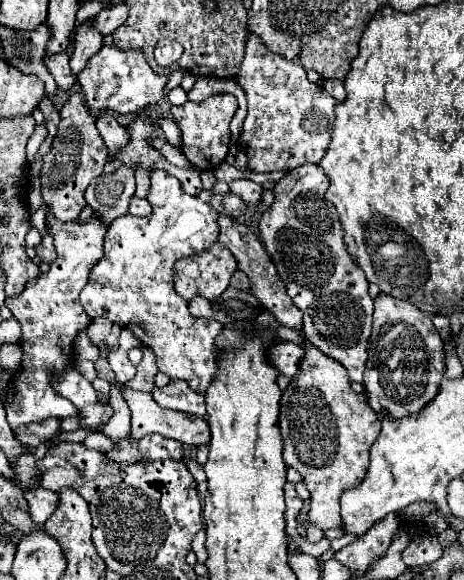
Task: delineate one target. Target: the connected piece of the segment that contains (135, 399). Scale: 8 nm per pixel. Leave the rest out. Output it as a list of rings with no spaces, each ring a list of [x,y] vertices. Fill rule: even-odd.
[[[101,357],[99,361],[95,361],[95,371],[97,371],[97,377],[105,379],[109,385],[115,385],[121,393],[123,393],[123,399],[127,401],[129,409],[131,411],[131,437],[145,437],[145,435],[153,435],[153,433],[159,433],[163,437],[171,437],[171,439],[177,439],[181,443],[187,443],[187,445],[201,445],[201,443],[209,443],[209,425],[203,417],[193,417],[189,413],[181,413],[181,411],[169,411],[165,407],[159,407],[155,401],[153,401],[153,395],[151,393],[145,393],[145,391],[137,391],[137,389],[129,389],[125,385],[121,385],[119,381],[115,381],[113,377],[113,369],[109,369],[109,363],[105,357]]]

